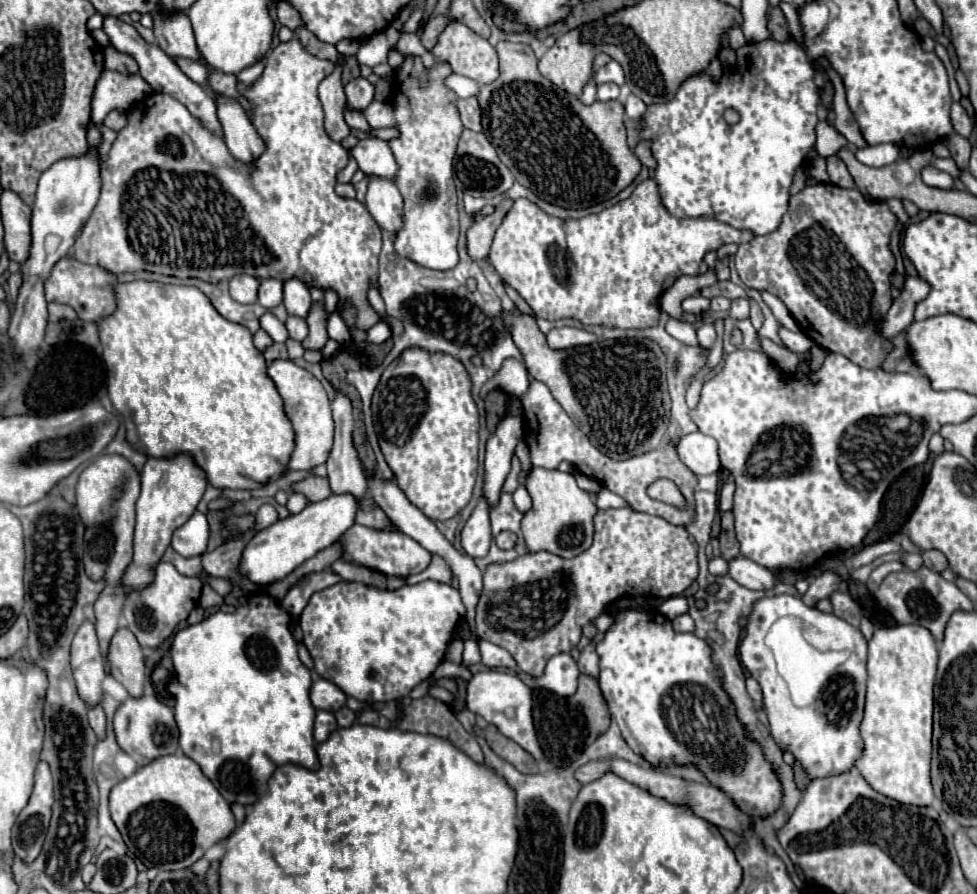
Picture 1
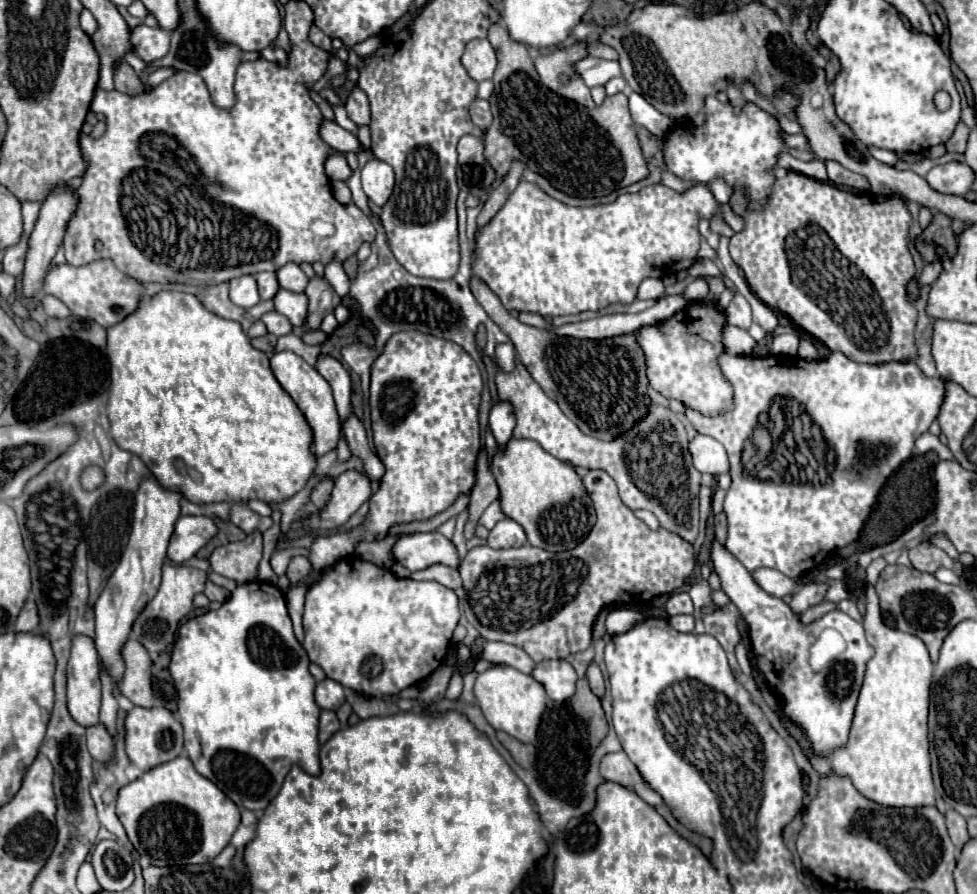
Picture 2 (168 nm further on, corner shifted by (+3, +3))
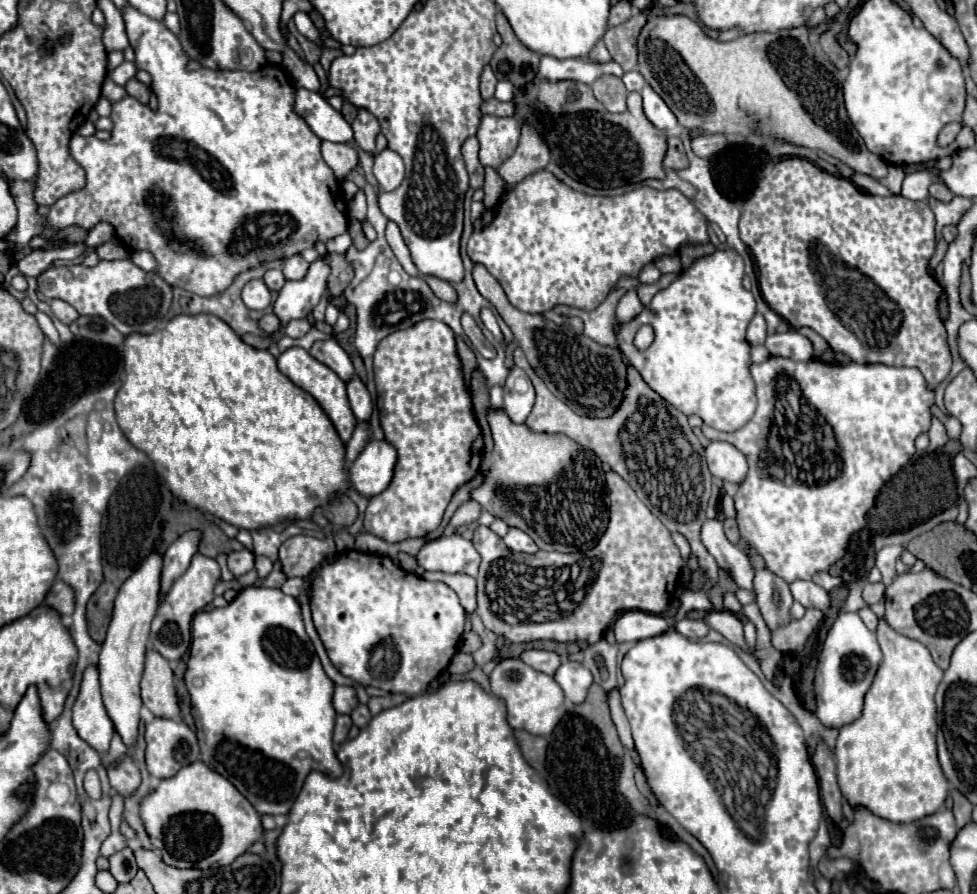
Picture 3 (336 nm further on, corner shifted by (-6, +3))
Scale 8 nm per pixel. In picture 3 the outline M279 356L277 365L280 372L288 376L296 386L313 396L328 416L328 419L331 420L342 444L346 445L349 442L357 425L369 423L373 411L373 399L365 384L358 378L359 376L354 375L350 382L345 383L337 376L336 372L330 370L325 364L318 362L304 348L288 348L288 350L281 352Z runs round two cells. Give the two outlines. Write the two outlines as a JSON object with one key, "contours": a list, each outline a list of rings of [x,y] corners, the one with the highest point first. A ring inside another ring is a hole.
{"contours":[[[[288,348],[288,350],[281,352],[279,356],[277,365],[280,372],[288,376],[291,382],[296,384],[296,386],[299,386],[302,390],[313,396],[314,400],[318,402],[318,405],[320,405],[322,410],[326,413],[326,416],[328,416],[328,419],[331,420],[342,444],[346,445],[352,433],[354,433],[354,430],[357,428],[356,418],[353,415],[352,409],[349,408],[347,383],[342,381],[336,372],[330,370],[328,366],[318,362],[316,358],[313,358],[309,351],[304,350],[304,348]]],[[[354,375],[350,382],[347,382],[347,397],[349,408],[352,409],[357,425],[369,423],[372,414],[373,399],[368,389],[359,376]]]]}

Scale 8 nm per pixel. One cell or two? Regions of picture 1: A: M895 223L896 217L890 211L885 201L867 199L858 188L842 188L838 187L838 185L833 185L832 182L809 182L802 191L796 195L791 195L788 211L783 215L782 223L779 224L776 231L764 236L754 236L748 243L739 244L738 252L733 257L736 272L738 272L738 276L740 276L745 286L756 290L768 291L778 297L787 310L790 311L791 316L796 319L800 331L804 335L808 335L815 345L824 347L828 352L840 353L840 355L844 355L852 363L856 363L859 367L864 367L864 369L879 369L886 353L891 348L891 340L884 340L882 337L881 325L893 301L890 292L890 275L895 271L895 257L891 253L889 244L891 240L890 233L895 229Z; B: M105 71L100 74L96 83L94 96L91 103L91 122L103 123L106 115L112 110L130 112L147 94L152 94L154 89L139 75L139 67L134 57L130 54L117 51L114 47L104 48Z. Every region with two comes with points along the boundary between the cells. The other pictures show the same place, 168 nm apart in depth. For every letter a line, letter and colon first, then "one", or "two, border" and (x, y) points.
A: one
B: two, border (105, 69), (116, 70), (130, 75), (138, 74)

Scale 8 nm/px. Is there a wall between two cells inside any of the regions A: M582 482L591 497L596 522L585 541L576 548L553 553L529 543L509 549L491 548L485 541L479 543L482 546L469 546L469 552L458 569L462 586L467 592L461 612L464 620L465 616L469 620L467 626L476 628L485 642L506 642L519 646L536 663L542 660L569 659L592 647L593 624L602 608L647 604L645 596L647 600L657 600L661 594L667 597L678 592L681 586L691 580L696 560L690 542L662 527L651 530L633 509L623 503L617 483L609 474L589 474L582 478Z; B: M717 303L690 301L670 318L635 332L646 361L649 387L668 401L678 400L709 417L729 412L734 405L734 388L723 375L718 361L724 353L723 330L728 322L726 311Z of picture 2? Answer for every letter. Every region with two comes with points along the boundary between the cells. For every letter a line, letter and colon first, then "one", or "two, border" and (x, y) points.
A: one
B: one

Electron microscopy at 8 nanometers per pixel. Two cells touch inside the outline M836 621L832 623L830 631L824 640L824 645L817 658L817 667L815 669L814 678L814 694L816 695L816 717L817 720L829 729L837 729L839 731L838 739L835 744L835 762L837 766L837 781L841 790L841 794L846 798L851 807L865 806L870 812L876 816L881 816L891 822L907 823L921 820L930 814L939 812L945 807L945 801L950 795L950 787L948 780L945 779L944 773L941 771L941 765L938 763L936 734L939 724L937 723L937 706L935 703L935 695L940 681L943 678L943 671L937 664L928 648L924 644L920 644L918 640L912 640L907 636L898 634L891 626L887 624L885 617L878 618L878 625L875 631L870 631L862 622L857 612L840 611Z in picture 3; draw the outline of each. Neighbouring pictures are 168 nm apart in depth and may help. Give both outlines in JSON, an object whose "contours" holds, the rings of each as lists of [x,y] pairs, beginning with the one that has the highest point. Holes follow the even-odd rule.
{"contours":[[[[840,611],[824,640],[817,658],[814,678],[817,720],[829,729],[839,731],[862,714],[866,692],[870,689],[882,661],[875,631],[870,631],[857,612]]],[[[885,617],[878,618],[875,634],[883,655],[882,661],[866,692],[862,714],[852,724],[839,730],[834,751],[837,781],[841,794],[851,807],[865,806],[876,816],[891,822],[907,823],[939,812],[945,807],[951,792],[938,763],[936,744],[939,724],[935,695],[943,671],[935,664],[924,644],[898,634],[887,624]]]]}

